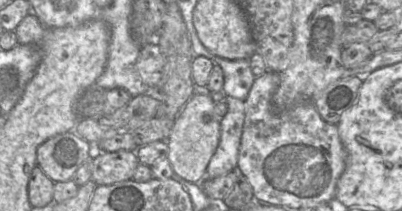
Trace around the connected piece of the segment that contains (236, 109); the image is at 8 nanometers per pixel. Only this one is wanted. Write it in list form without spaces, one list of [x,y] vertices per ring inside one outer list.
[[[210,92],[215,102],[226,101],[228,111],[220,122],[220,141],[211,157],[202,181],[233,171],[238,164],[238,153],[245,119],[244,101],[226,96],[224,92]]]

